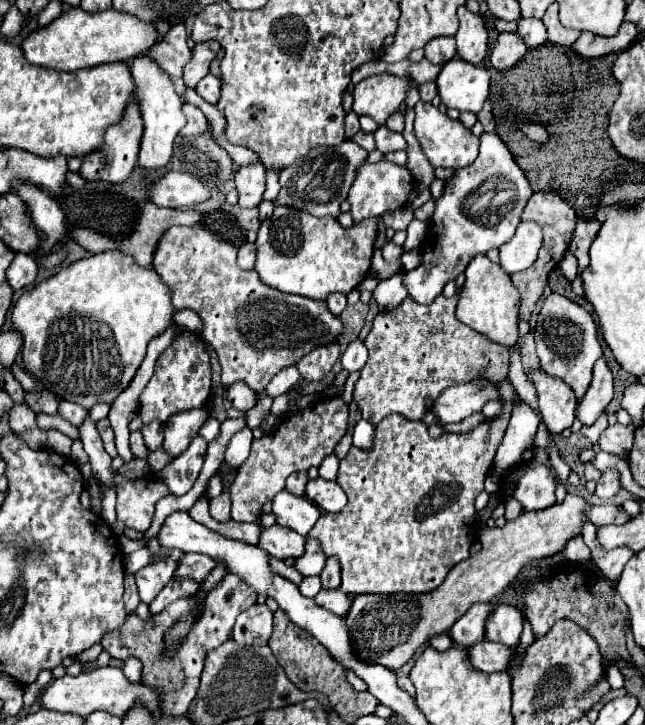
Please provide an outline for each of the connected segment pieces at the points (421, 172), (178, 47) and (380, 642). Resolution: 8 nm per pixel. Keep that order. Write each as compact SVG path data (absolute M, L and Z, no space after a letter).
M407 109L405 111L405 129L403 129L403 137L409 143L409 147L407 147L407 155L409 155L407 169L413 173L415 181L419 181L421 185L429 187L429 183L433 181L435 175L433 175L433 167L429 165L427 157L423 155L423 151L421 151L421 147L419 147L415 135L413 135L413 117L415 117L413 109Z
M173 25L165 37L161 37L149 51L149 57L157 59L169 79L175 85L175 91L183 97L185 83L183 83L183 65L189 61L191 49L185 41L185 25Z
M569 493L565 497L565 501L561 505L553 505L549 507L549 511L531 511L531 513L521 513L517 521L507 523L503 529L499 527L483 527L479 533L479 541L481 541L481 551L477 555L471 555L469 559L465 559L463 563L457 563L445 577L445 581L429 591L429 593L393 593L393 595L377 595L377 593L369 593L369 595L353 595L351 599L351 607L347 611L347 615L343 617L351 635L351 645L355 655L363 661L363 663L371 663L371 665L383 665L391 671L399 669L401 665L405 665L415 649L419 649L429 637L439 635L449 631L451 623L455 623L457 617L461 617L461 613L465 613L469 609L469 605L473 603L491 603L495 601L515 579L517 571L531 559L543 559L543 557L551 557L555 553L559 553L563 549L563 545L567 543L567 539L575 537L581 533L581 513L587 513L587 517L599 527L599 525L623 525L629 521L629 515L625 515L625 511L621 511L621 507L613 505L613 503L601 503L601 505L591 505L587 503L583 497Z

